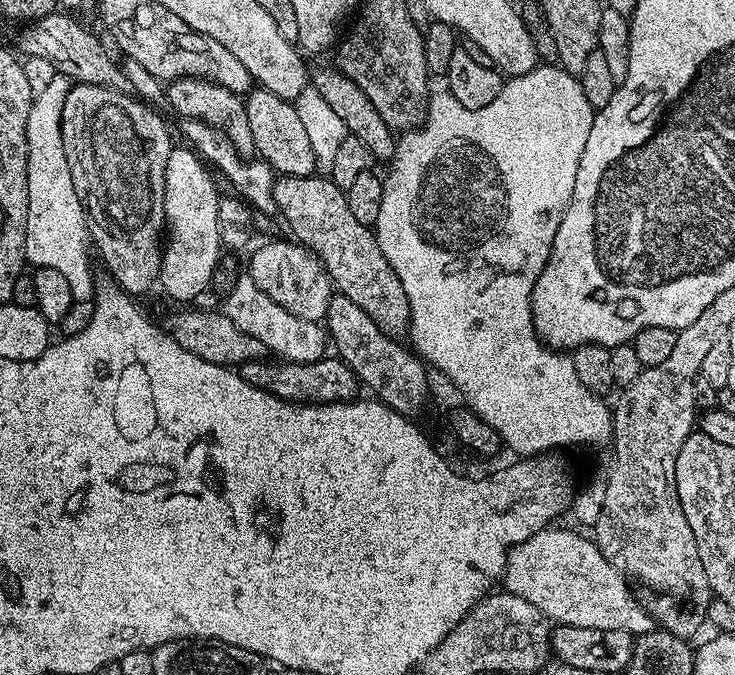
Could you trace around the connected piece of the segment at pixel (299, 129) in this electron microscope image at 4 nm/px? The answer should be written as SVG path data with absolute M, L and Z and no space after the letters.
M257 87L243 97L246 119L250 121L250 134L254 137L255 155L265 160L273 172L280 176L310 176L317 171L313 147L302 121L298 118L295 103L278 98L266 89Z

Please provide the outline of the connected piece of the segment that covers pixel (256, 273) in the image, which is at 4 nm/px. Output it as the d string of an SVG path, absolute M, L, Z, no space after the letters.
M272 240L262 245L253 254L252 261L246 264L247 275L254 278L258 290L270 294L270 298L274 298L278 306L290 310L290 314L298 314L298 318L307 320L323 321L334 295L332 280L315 252L299 242L288 240Z

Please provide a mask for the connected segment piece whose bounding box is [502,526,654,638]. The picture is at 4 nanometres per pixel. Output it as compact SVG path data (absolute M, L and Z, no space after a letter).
M546 527L541 532L534 533L526 542L512 547L508 554L508 566L502 577L503 587L518 594L518 598L526 598L526 602L538 606L538 610L542 610L542 614L556 624L590 626L590 630L626 630L633 638L653 631L652 615L644 609L629 581L617 568L610 566L595 539L588 537L587 540L568 528L556 527Z

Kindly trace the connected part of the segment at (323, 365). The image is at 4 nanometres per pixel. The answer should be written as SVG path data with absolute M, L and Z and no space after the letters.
M325 358L312 364L264 363L268 362L263 359L251 360L239 365L238 371L243 380L250 382L250 386L258 386L258 390L266 390L266 394L274 394L283 400L303 404L335 404L357 399L358 381L354 370L346 361L339 358Z

